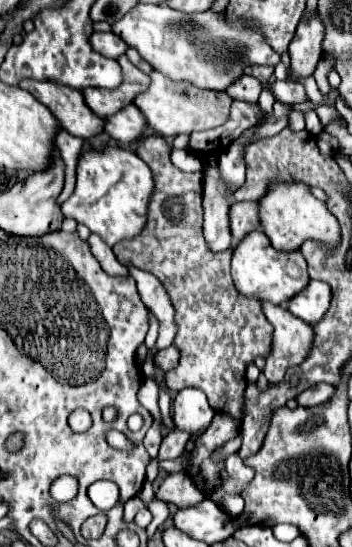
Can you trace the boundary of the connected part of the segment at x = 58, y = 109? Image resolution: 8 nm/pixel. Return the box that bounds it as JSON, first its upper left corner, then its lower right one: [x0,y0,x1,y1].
[20,81,104,139]

